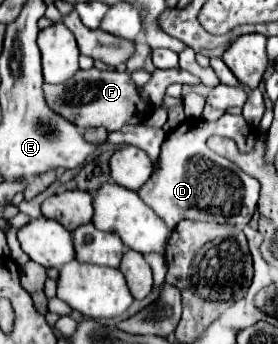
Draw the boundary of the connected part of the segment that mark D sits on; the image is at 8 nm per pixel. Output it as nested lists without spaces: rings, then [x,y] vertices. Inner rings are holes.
[[[224,113],[218,121],[212,123],[204,119],[186,119],[166,137],[156,161],[156,169],[150,181],[138,191],[138,195],[156,211],[156,215],[164,219],[170,229],[174,229],[182,219],[248,225],[256,211],[260,183],[246,175],[232,161],[210,151],[206,141],[212,135],[234,139],[242,153],[250,153],[258,139],[258,131],[248,125],[242,115],[232,113]]]

